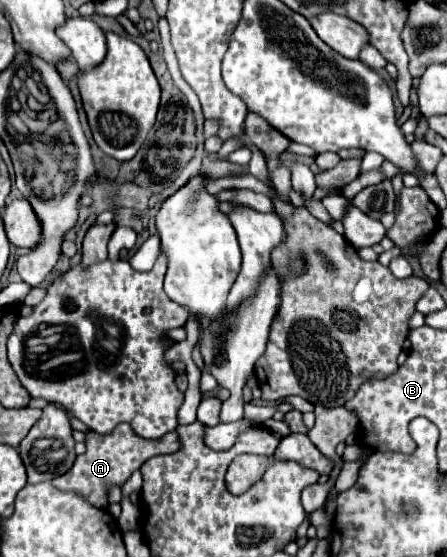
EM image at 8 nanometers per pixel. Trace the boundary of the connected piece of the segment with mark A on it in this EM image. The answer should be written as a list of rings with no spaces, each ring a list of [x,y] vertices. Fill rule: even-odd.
[[[119,424],[111,434],[105,434],[105,436],[89,432],[85,444],[87,444],[87,452],[83,456],[77,456],[73,468],[67,474],[63,474],[57,480],[53,480],[53,486],[61,488],[61,490],[75,490],[75,492],[83,494],[97,508],[107,508],[109,490],[113,486],[121,488],[125,484],[125,480],[129,480],[129,476],[137,468],[141,468],[143,462],[147,462],[153,456],[163,454],[163,450],[165,450],[165,454],[173,454],[181,446],[177,430],[165,434],[159,440],[145,440],[145,438],[139,438],[129,428],[129,424]]]

